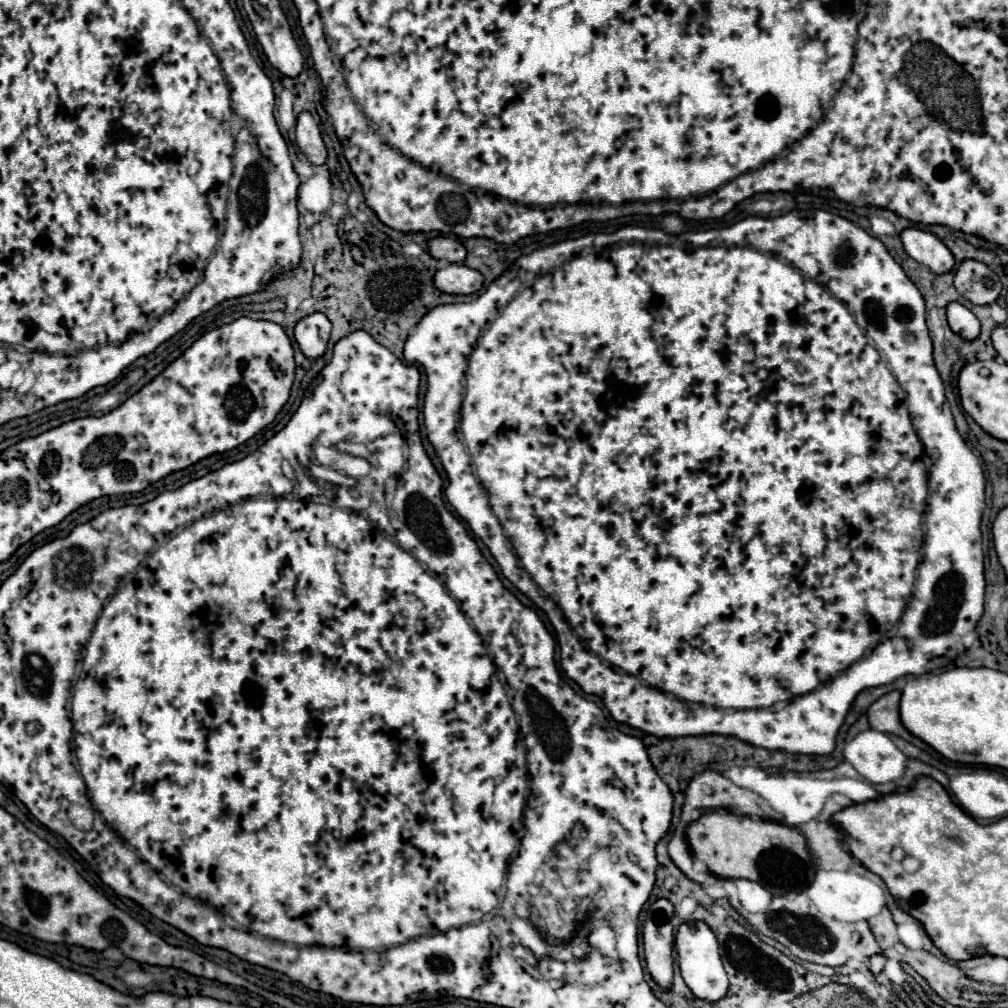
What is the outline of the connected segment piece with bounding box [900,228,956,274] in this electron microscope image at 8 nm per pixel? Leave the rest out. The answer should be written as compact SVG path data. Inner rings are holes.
M906 228L900 234L906 252L918 262L928 266L934 274L946 274L954 268L954 256L944 246L940 238L936 238L930 232L922 232L916 228Z

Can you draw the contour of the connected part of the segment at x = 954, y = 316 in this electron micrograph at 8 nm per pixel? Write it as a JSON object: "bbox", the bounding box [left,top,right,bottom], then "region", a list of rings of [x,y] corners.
{"bbox":[948,302,980,342],"region":[[[958,302],[948,304],[948,324],[954,334],[968,342],[976,340],[976,336],[980,334],[980,322],[976,320],[976,316]]]}

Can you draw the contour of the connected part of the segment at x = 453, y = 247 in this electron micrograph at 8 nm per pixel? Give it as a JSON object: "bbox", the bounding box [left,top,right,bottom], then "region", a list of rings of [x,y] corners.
{"bbox":[428,236,466,264],"region":[[[436,236],[428,242],[428,252],[436,260],[446,260],[450,264],[460,264],[466,258],[466,248],[452,238],[446,236]]]}

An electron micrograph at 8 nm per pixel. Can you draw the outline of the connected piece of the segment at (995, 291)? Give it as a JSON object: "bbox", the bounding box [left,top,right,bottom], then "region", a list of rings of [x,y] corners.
{"bbox":[954,260,1002,306],"region":[[[964,260],[960,264],[954,276],[954,286],[966,300],[978,306],[996,302],[1002,292],[998,276],[994,276],[994,272],[978,260]]]}

